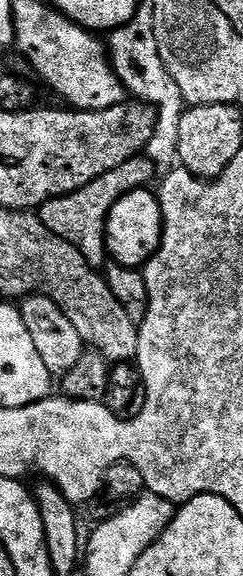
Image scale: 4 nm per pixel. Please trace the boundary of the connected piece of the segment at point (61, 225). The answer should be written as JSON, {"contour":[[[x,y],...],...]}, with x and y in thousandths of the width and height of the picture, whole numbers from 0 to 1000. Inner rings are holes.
{"contour":[[[543,274],[510,286],[428,300],[395,314],[346,321],[346,328],[177,352],[165,361],[173,389],[214,405],[230,405],[230,411],[313,425],[313,432],[329,432],[329,439],[346,439],[346,446],[387,465],[432,465],[444,457],[436,380],[453,373],[461,356],[535,332],[580,332],[617,321],[634,311],[634,297],[642,299],[638,285],[621,283],[613,274]]]}

